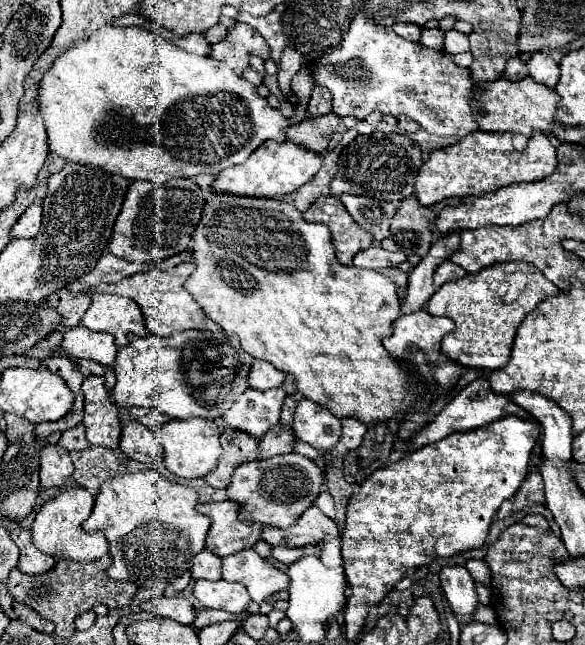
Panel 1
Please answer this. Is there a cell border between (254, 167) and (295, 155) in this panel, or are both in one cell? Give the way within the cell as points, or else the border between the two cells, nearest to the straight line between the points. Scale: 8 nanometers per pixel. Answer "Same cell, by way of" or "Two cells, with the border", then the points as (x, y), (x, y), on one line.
Same cell, by way of (274, 162)

